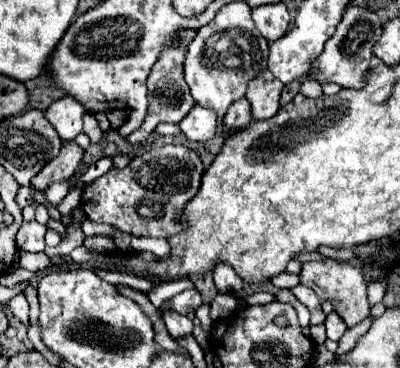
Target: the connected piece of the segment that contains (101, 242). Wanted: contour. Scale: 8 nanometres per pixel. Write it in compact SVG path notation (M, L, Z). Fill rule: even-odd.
M96 235L96 237L86 237L84 245L86 245L88 249L92 249L92 251L102 251L102 249L110 249L110 251L112 251L112 249L114 249L112 239L100 237L100 235Z

